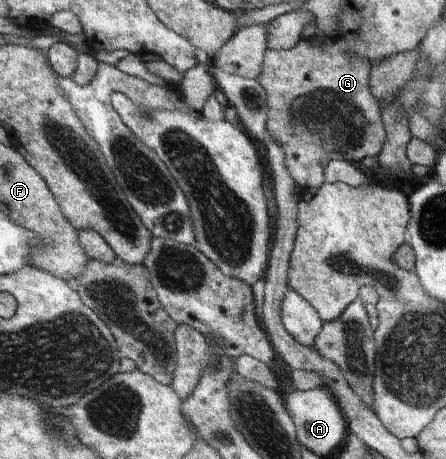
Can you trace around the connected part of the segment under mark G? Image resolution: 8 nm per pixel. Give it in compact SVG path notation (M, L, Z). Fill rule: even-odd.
M300 39L291 49L264 51L261 73L255 78L267 95L267 130L285 154L285 165L298 186L319 187L325 182L324 167L331 160L358 162L366 156L377 157L387 134L381 119L381 108L369 89L371 64L356 57L343 40L335 39L314 45Z

